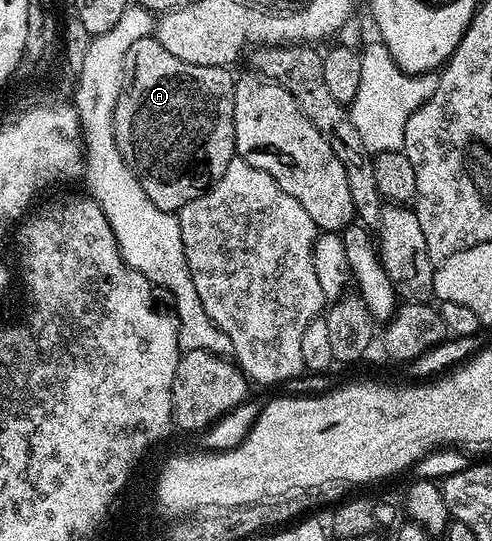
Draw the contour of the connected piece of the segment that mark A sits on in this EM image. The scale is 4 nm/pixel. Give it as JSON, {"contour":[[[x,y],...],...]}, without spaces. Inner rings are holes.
{"contour":[[[157,37],[136,41],[132,52],[132,63],[133,67],[130,75],[132,83],[127,82],[123,86],[122,96],[116,105],[116,113],[114,114],[116,139],[123,157],[126,158],[126,164],[133,169],[135,177],[144,189],[144,193],[148,193],[152,205],[156,205],[165,211],[177,213],[181,211],[184,205],[188,205],[188,201],[199,199],[208,188],[214,186],[216,181],[220,181],[220,177],[224,177],[228,165],[236,157],[234,150],[234,85],[236,79],[235,76],[229,75],[231,72],[227,68],[213,67],[212,65],[188,65],[188,61],[180,61],[180,57],[172,57],[172,53],[168,53],[168,49],[164,49],[164,45],[160,45]]]}

